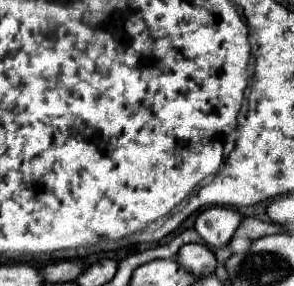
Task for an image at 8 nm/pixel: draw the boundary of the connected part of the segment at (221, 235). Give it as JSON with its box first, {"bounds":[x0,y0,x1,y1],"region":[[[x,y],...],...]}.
{"bounds":[195,207,243,247],"region":[[[207,207],[195,219],[195,229],[209,247],[223,247],[231,241],[243,215],[231,207]]]}

